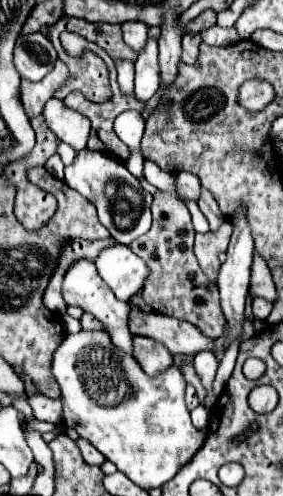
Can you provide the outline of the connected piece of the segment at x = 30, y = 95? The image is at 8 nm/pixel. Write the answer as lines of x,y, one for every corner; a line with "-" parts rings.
58,61
56,67
42,79
42,81
22,81
22,87
20,87
20,99
22,99
22,105
24,105
24,111
28,117
36,117
42,113
44,105
48,99
54,97
54,93
68,81
70,73
68,73
68,67

